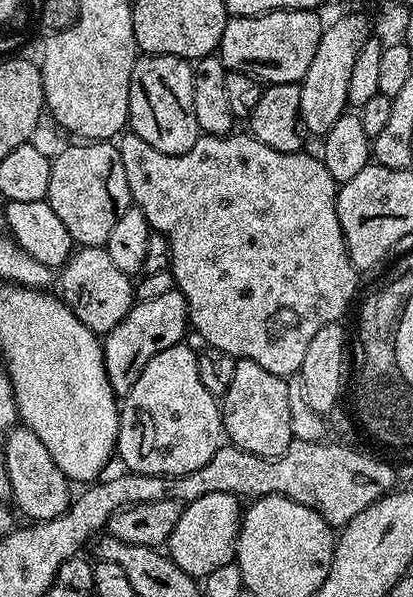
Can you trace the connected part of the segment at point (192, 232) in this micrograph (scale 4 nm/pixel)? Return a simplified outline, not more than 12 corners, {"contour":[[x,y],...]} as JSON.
{"contour":[[117,140],[205,346],[283,377],[358,291],[339,184]]}

